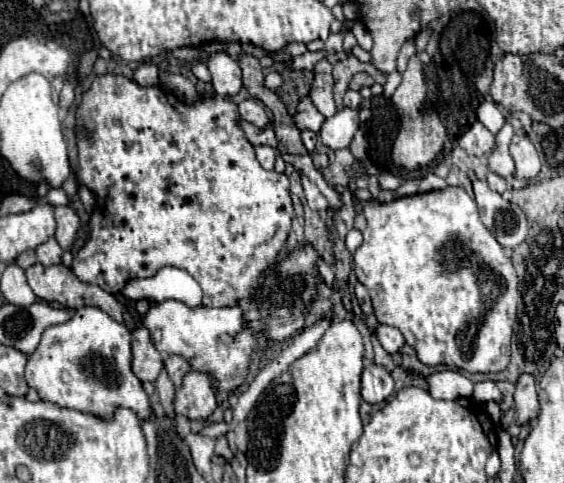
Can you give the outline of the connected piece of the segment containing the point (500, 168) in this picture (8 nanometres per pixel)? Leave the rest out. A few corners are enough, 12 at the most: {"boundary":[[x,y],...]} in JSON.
{"boundary":[[507,122],[495,136],[489,170],[511,178],[515,164],[509,154],[513,128]]}

